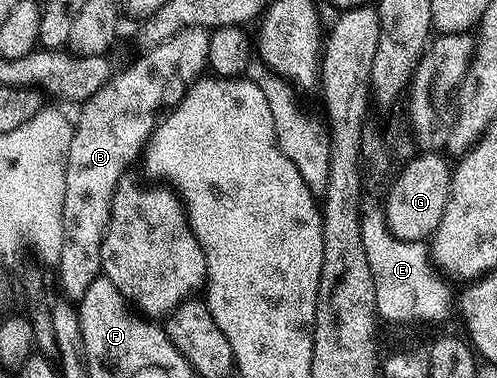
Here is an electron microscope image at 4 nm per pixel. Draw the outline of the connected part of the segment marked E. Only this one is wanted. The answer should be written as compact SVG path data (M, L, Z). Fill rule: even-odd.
M363 197L359 207L360 232L376 290L377 315L390 322L438 322L452 310L452 292L443 275L435 268L425 241L398 239L390 230L385 207Z

